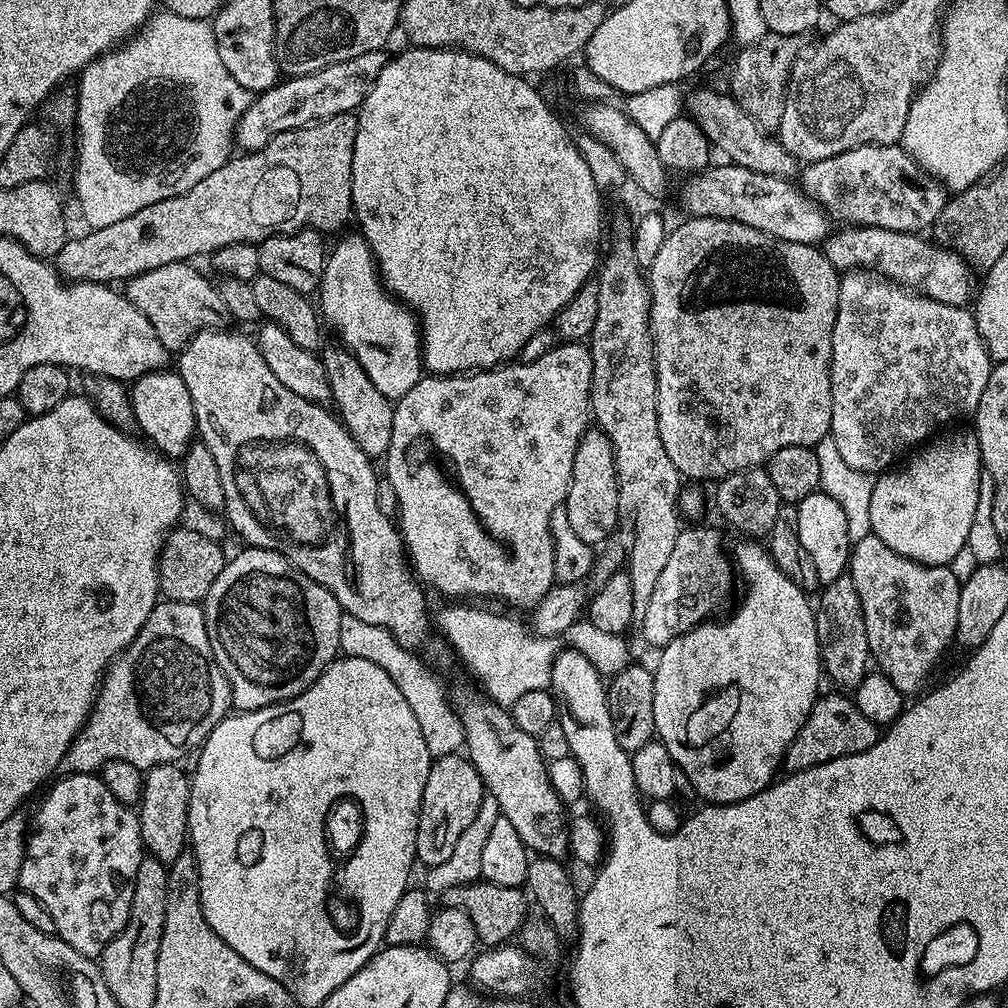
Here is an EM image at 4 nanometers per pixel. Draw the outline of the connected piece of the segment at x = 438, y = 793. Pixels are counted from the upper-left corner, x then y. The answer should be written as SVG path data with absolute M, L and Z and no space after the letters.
M453 754L433 759L426 786L422 790L416 831L416 859L421 865L424 863L425 869L438 866L450 858L458 838L462 838L466 826L474 822L474 814L478 814L478 806L482 806L485 795L484 780L467 755Z

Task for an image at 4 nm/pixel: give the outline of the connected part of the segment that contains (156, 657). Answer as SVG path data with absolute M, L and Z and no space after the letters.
M167 598L155 604L140 633L109 664L98 691L96 709L89 716L87 713L80 732L68 748L66 764L72 767L69 769L73 773L95 773L110 760L130 762L130 766L141 770L153 768L155 764L183 761L187 752L195 753L199 749L217 722L229 715L232 708L232 691L212 653L203 607L199 603Z

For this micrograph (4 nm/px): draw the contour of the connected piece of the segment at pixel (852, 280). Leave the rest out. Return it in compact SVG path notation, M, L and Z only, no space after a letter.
M845 271L840 277L838 318L832 339L830 438L854 470L883 473L911 444L923 445L935 428L963 416L971 417L978 402L982 402L982 390L986 390L993 367L982 334L978 334L975 315L967 307L946 306L876 272Z

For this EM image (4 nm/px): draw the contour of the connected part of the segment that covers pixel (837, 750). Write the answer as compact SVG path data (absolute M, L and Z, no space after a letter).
M821 695L810 710L802 730L798 730L794 742L790 742L782 761L783 771L788 774L800 772L803 768L813 768L834 758L870 750L870 746L874 746L874 742L878 742L881 735L877 724L870 722L870 718L866 718L866 714L858 710L855 699Z

